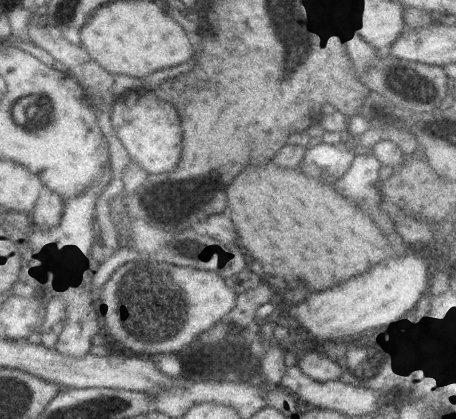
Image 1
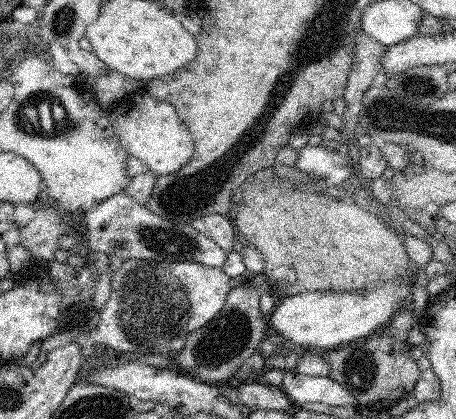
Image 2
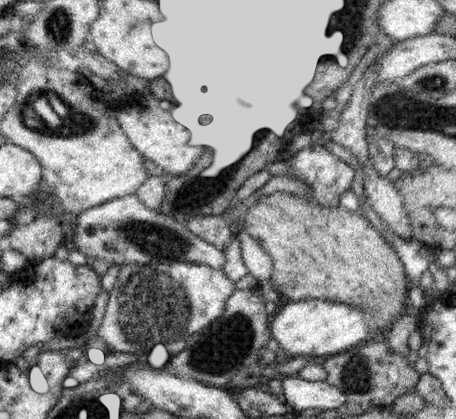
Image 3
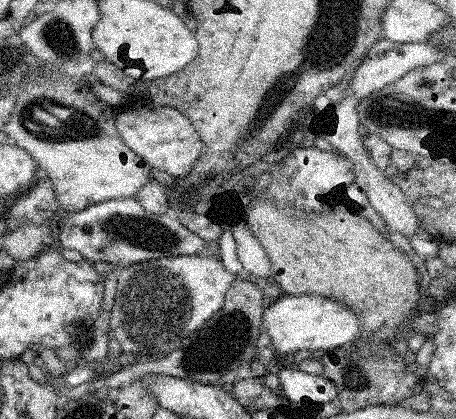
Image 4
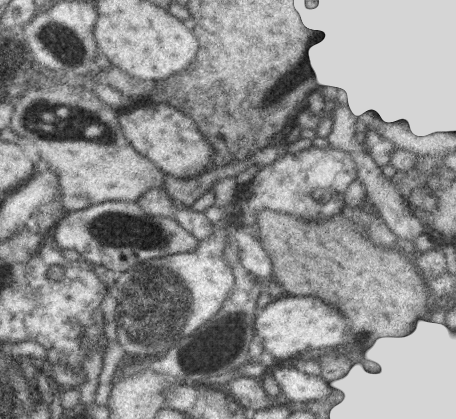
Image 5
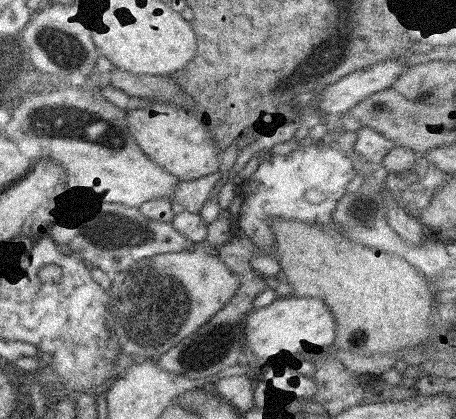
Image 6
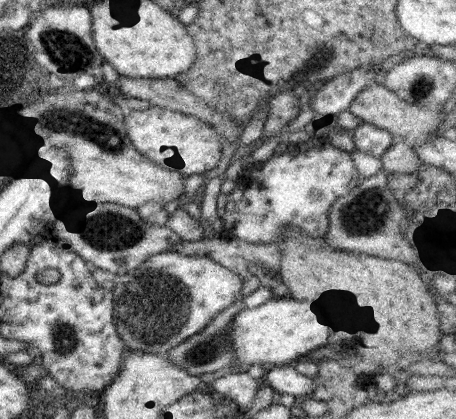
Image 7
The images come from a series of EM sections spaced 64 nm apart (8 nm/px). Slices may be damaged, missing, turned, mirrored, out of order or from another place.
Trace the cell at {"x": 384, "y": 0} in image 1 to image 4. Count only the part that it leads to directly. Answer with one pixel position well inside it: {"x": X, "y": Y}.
{"x": 411, "y": 18}

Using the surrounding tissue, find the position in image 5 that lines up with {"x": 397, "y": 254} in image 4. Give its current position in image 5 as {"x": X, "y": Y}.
{"x": 397, "y": 254}

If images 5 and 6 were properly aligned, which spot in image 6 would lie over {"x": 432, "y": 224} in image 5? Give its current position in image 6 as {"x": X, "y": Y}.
{"x": 428, "y": 221}

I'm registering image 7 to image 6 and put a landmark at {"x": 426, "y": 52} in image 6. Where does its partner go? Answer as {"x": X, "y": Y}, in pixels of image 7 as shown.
{"x": 417, "y": 50}

